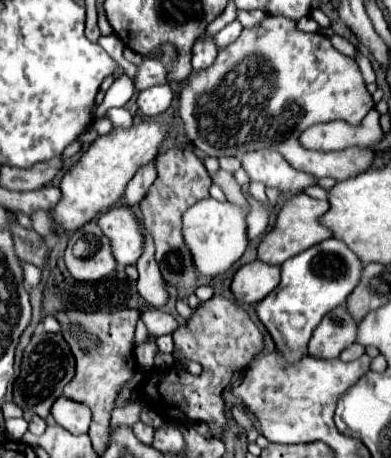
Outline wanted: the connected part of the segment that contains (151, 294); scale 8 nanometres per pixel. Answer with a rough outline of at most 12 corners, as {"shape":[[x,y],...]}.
{"shape":[[144,231],[144,249],[136,263],[138,293],[162,307],[168,299],[154,259],[152,235]]}

